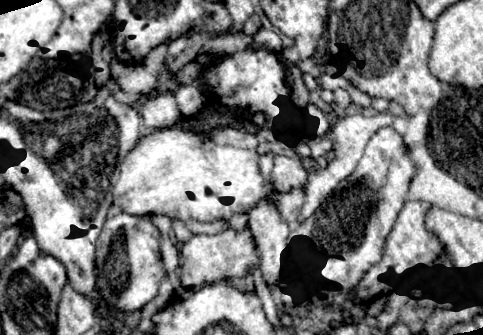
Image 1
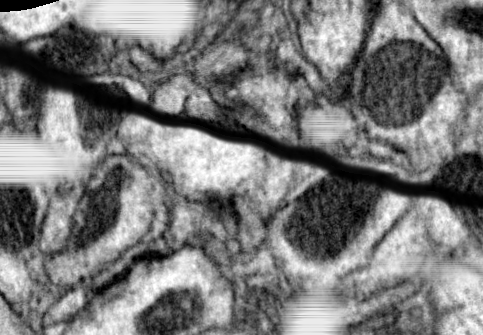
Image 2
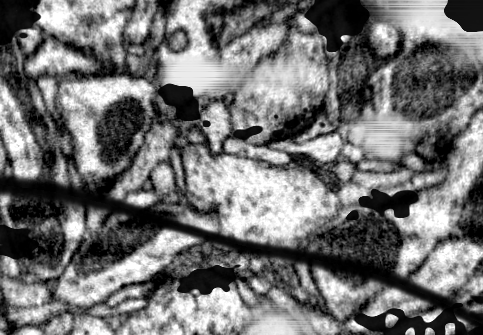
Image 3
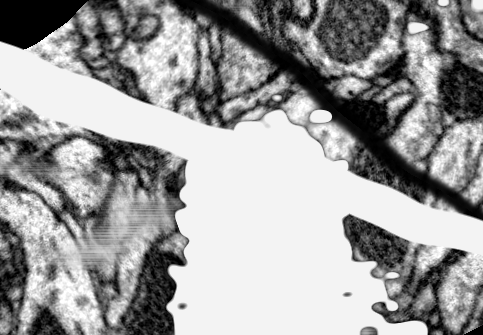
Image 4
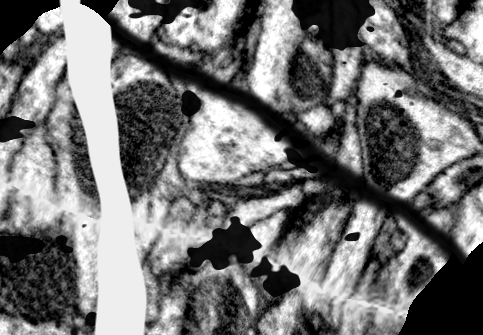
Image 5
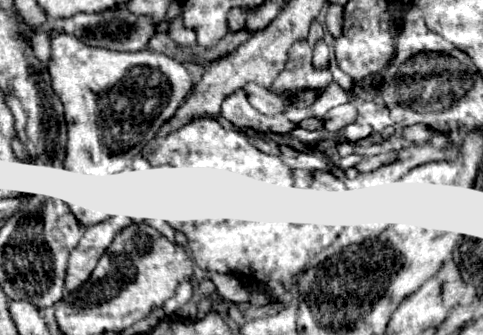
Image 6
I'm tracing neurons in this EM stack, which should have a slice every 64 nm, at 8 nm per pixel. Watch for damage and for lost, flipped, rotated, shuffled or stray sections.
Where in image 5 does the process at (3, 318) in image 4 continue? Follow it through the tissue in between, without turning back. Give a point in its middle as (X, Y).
(446, 9)

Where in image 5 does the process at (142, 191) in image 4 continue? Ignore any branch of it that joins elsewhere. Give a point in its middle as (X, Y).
(320, 121)

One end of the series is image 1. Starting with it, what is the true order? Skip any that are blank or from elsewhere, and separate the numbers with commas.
1, 2, 6, 5, 3, 4

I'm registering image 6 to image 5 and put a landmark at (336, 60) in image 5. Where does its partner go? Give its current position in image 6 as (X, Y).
(114, 235)

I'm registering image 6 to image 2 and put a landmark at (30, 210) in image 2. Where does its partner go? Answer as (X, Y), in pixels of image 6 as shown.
(51, 259)

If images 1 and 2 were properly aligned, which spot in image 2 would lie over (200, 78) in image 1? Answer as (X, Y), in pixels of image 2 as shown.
(214, 81)

